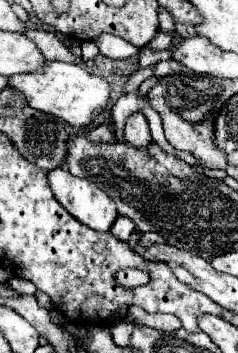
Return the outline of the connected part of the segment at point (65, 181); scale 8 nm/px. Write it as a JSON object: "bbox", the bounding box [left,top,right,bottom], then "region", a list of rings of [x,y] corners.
{"bbox":[48,168,118,230],"region":[[[56,168],[48,172],[50,188],[56,200],[82,224],[92,230],[110,230],[118,218],[112,198],[94,182],[76,178],[70,172]]]}

